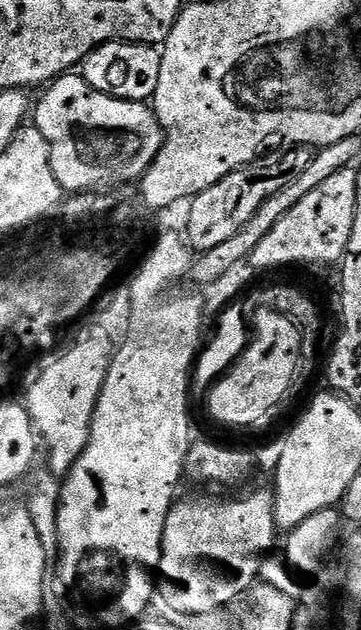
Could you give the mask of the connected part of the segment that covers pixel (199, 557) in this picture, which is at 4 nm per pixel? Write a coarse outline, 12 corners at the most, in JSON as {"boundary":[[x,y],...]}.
{"boundary":[[275,496],[183,498],[157,574],[177,612],[230,607],[275,542]]}

